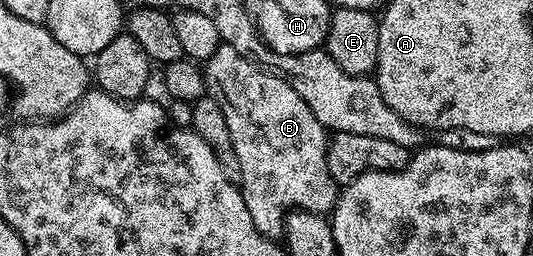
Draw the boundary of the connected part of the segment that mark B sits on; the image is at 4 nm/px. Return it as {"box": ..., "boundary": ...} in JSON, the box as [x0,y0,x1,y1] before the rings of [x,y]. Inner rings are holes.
{"box":[204,43,339,239],"boundary":[[[225,43],[218,46],[211,61],[205,62],[204,76],[209,92],[220,103],[224,119],[228,119],[228,135],[232,137],[232,157],[238,160],[238,173],[242,176],[242,198],[252,215],[252,223],[266,237],[278,239],[283,236],[286,214],[303,209],[309,213],[329,214],[338,201],[339,186],[328,175],[326,142],[328,130],[321,125],[300,95],[283,77],[260,69],[236,47]]]}

